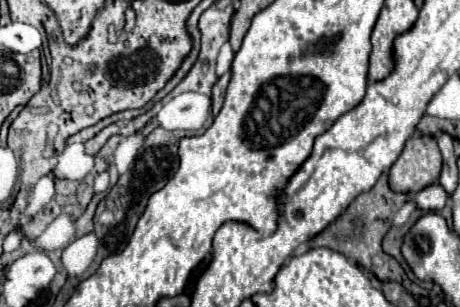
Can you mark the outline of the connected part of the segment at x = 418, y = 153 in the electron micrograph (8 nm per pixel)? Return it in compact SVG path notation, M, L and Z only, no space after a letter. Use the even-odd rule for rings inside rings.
M414 135L390 169L390 189L396 193L422 191L438 181L440 169L442 157L436 139Z

